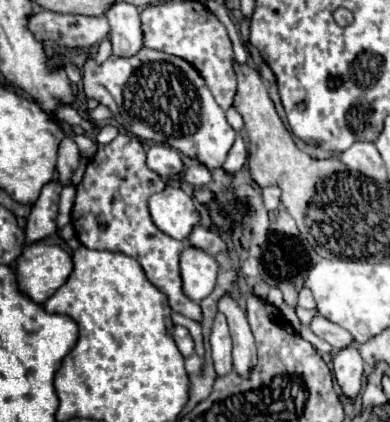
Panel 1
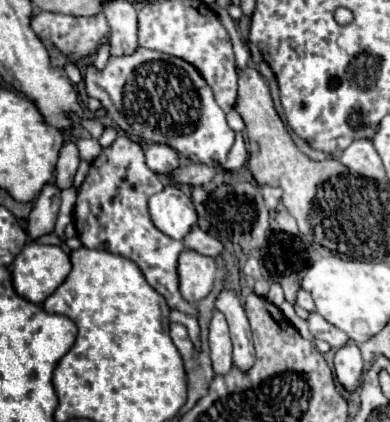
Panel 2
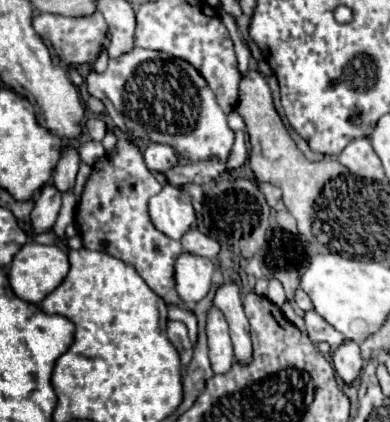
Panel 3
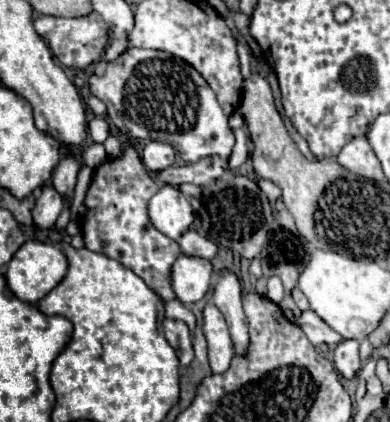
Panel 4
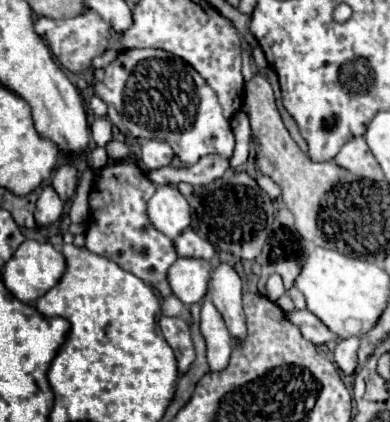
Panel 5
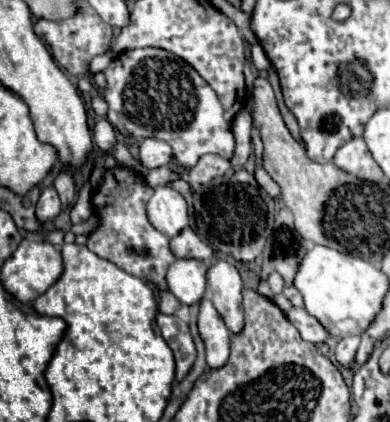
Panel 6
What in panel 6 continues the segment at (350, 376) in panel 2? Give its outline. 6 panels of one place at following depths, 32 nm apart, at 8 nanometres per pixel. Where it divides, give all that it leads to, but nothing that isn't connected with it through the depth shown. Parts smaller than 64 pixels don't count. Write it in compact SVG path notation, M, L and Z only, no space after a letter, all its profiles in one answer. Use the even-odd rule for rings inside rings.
M346 336L346 338L342 338L338 342L338 346L336 346L336 358L338 358L338 362L344 364L344 366L350 366L354 362L358 344L360 344L360 336Z

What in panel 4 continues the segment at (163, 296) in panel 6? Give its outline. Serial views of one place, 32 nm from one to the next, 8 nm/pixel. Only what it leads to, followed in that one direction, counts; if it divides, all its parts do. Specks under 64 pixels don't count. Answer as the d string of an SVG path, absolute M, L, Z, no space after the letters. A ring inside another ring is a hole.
M178 298L164 302L164 312L166 312L166 316L168 316L168 318L178 318L178 320L184 320L184 322L190 326L190 330L192 330L192 328L194 328L194 324L196 324L194 314L190 312L190 308L186 308L186 306L184 306Z

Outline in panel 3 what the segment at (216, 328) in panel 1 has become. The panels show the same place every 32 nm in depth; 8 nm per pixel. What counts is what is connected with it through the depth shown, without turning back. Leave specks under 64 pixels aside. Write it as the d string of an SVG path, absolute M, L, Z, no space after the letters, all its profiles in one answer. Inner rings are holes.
M212 306L208 310L206 320L206 336L208 336L208 348L210 348L210 364L214 374L224 374L232 366L234 350L228 334L228 324L224 320L224 314Z

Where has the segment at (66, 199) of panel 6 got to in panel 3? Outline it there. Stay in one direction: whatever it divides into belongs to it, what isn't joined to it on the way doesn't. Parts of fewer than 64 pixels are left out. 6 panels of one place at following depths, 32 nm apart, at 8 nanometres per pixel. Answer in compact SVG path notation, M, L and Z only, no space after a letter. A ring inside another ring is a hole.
M70 146L62 152L62 158L54 170L54 186L60 190L60 192L72 192L74 188L74 180L76 180L76 172L78 172L78 164L80 164L80 158L78 158L78 152Z

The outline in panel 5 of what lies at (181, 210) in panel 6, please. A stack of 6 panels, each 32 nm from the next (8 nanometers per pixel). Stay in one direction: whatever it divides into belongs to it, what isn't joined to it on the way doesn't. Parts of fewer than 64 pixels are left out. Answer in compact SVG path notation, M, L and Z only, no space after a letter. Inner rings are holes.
M158 186L148 202L148 218L156 230L176 238L190 224L190 206L174 186Z

